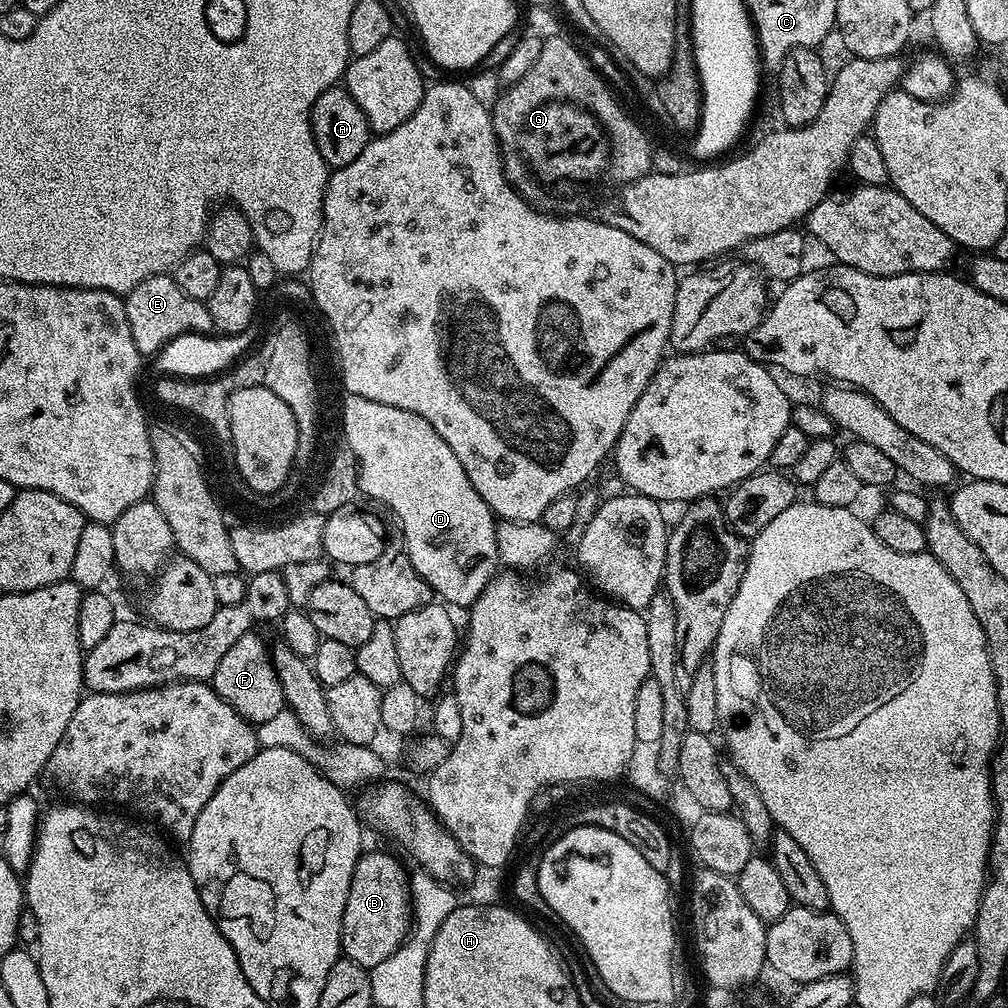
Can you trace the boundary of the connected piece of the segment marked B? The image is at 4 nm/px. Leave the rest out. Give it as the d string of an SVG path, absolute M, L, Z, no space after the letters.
M365 851L360 861L354 866L354 878L350 878L350 894L346 898L346 910L342 914L342 934L340 947L347 959L371 970L378 962L386 962L394 950L402 946L402 942L412 930L412 885L409 869L400 865L396 856L388 852Z

